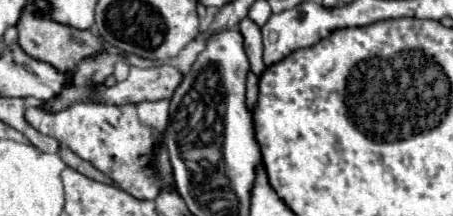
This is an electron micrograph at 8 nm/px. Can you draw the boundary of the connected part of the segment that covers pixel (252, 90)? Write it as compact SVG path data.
M253 73L247 75L247 107L249 107L249 111L255 107L255 101L258 98L258 83L259 78L255 77Z

